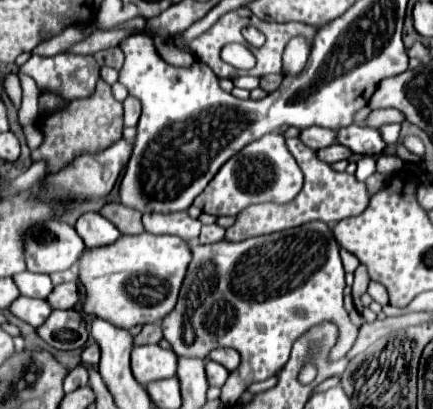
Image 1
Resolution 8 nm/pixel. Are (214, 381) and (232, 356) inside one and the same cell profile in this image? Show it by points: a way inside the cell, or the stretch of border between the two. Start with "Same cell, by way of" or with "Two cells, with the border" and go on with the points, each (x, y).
Two cells, with the border (207, 359), (215, 361), (215, 363), (219, 363), (219, 365), (223, 365), (223, 367), (226, 367), (230, 372)

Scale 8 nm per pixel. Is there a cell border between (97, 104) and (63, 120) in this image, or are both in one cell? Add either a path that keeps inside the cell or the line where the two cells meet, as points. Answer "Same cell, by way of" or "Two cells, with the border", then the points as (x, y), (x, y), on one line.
Same cell, by way of (80, 116)

